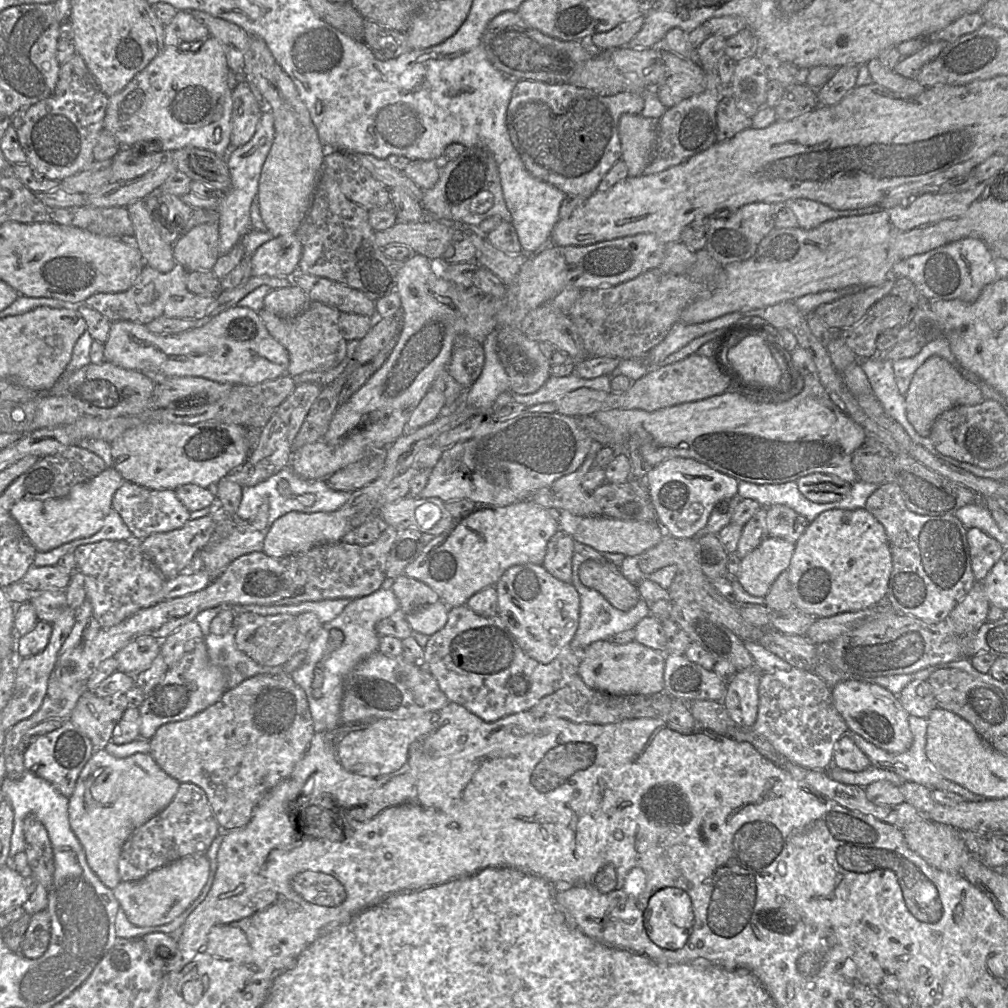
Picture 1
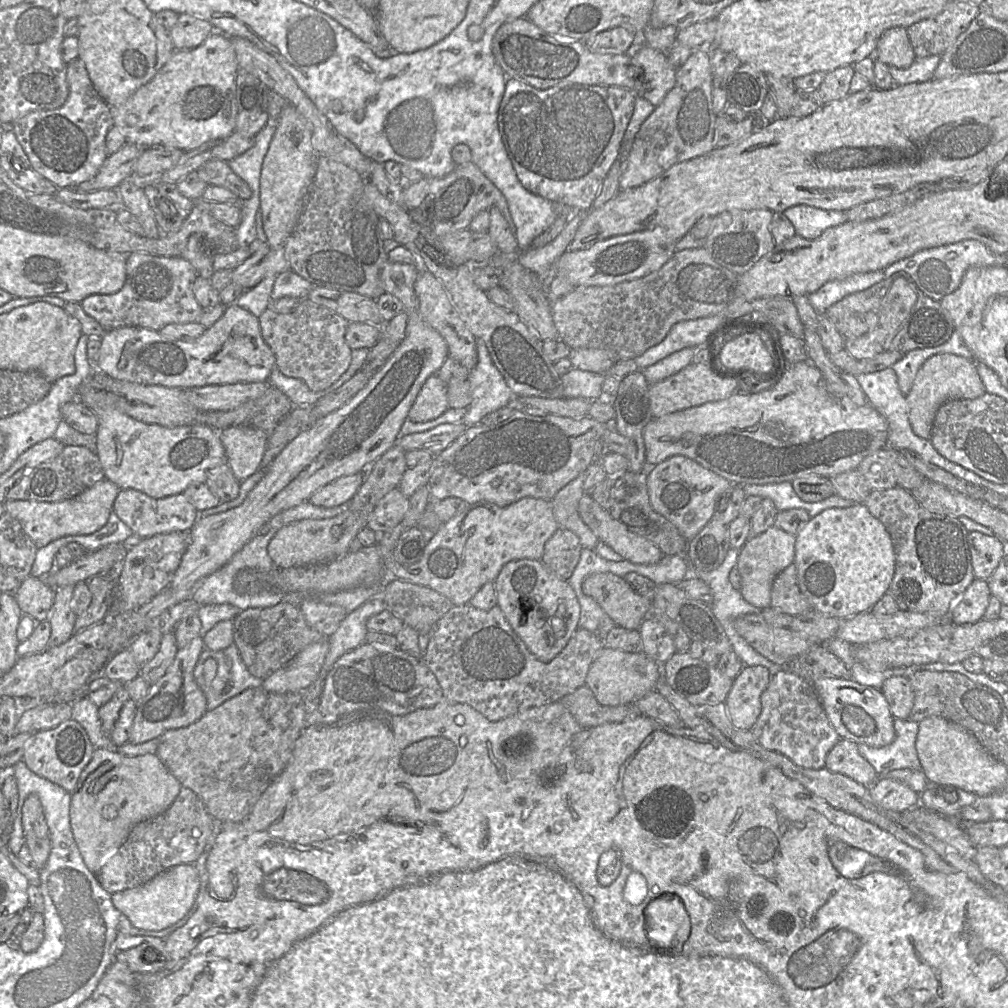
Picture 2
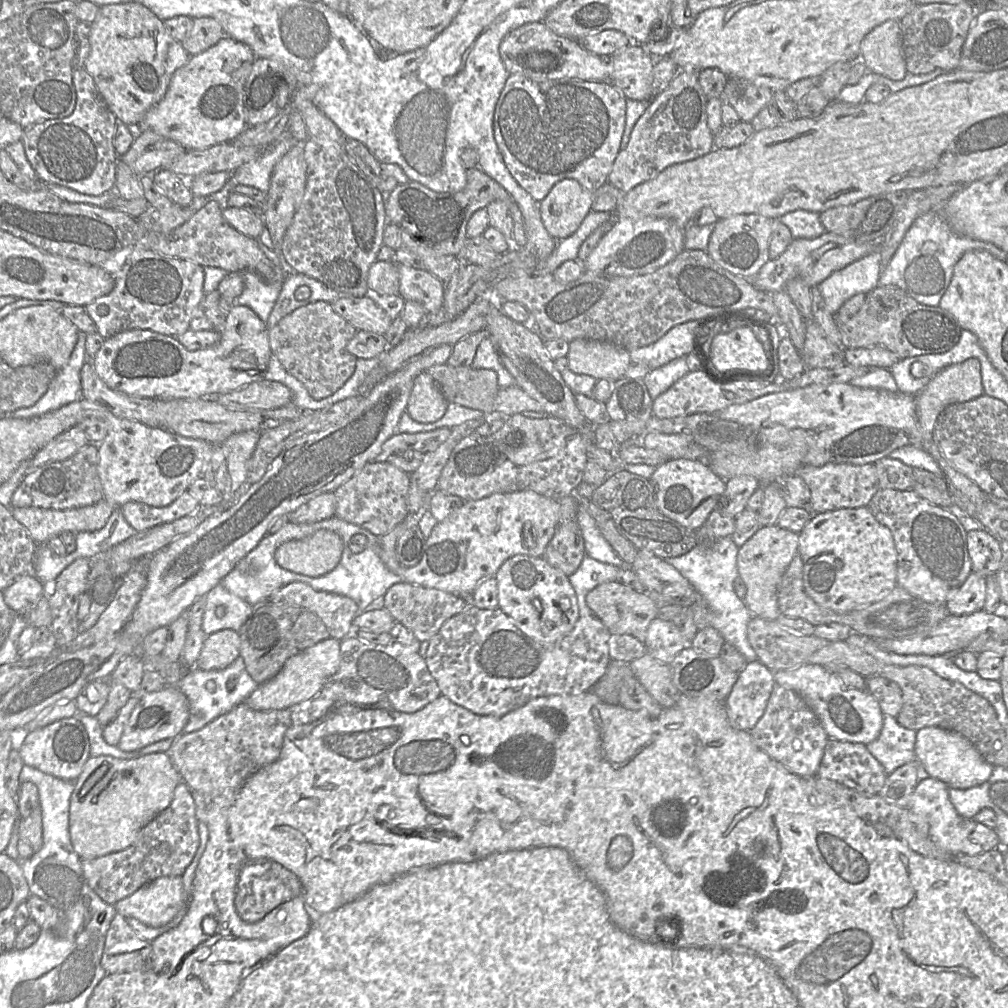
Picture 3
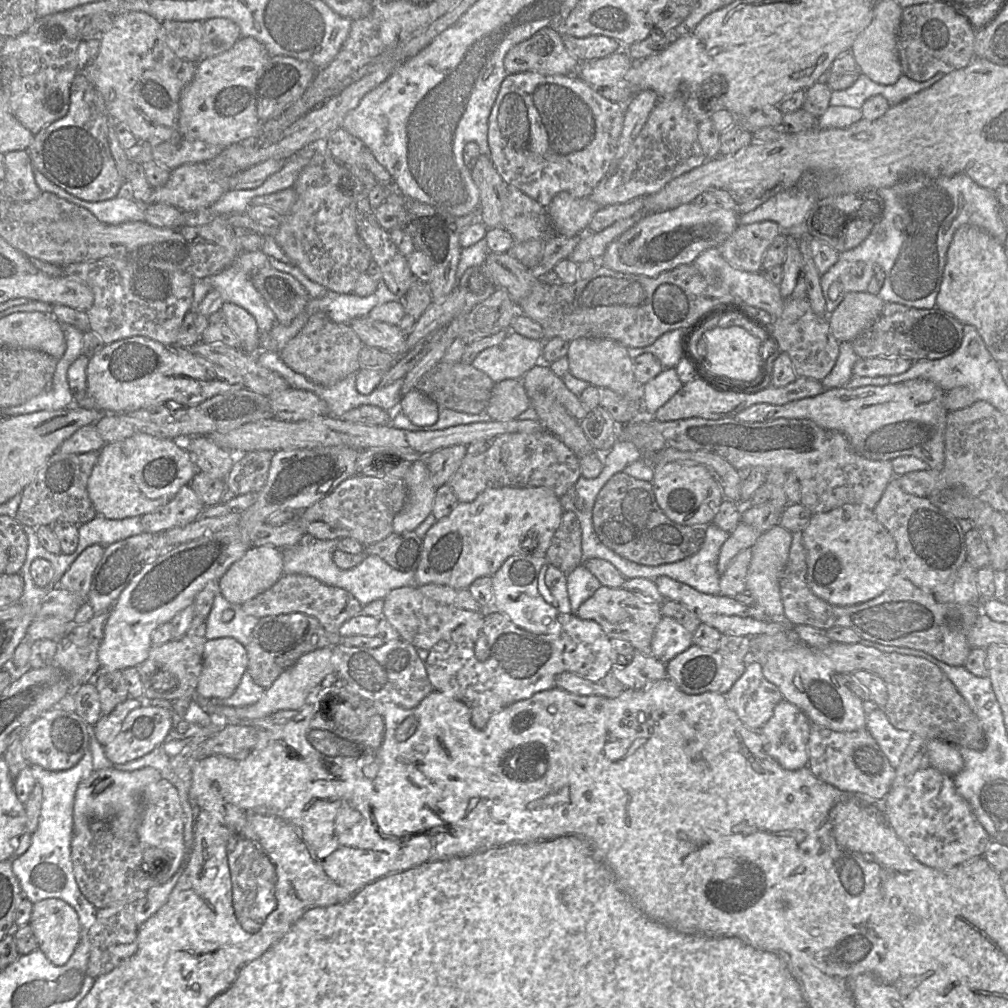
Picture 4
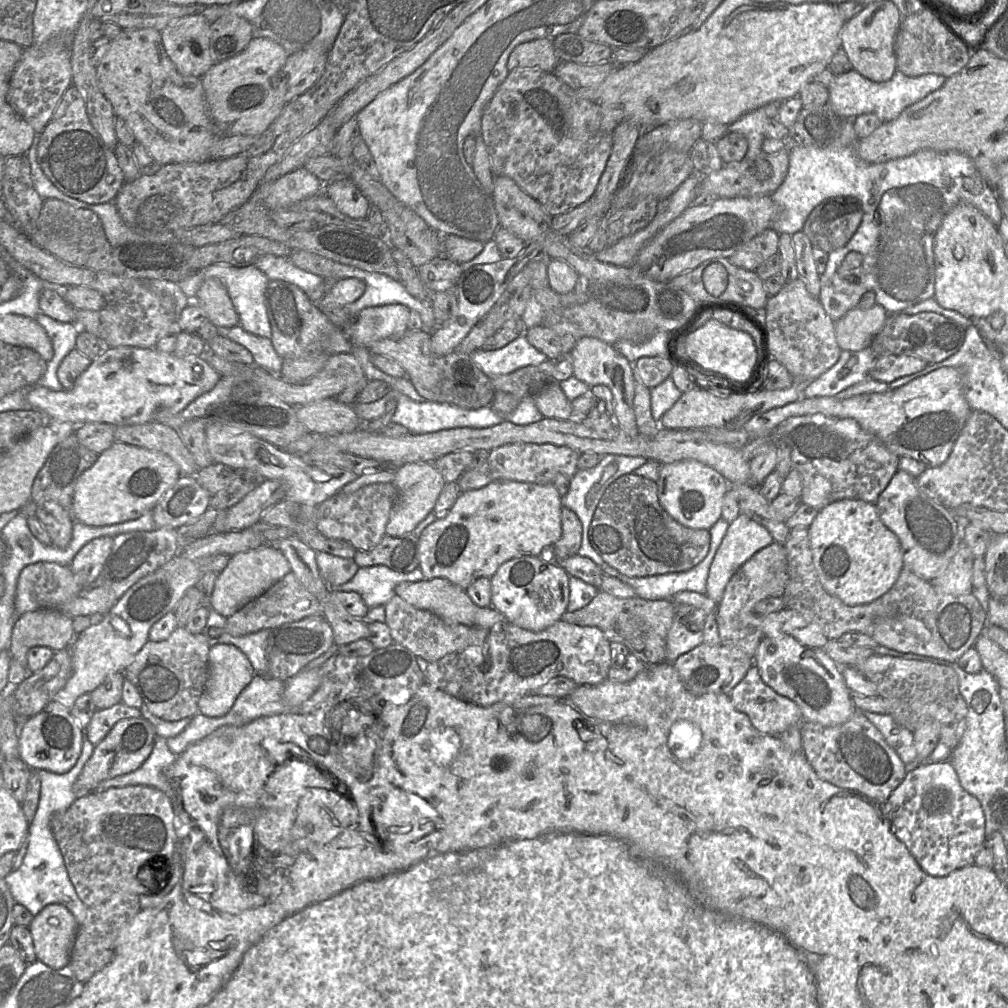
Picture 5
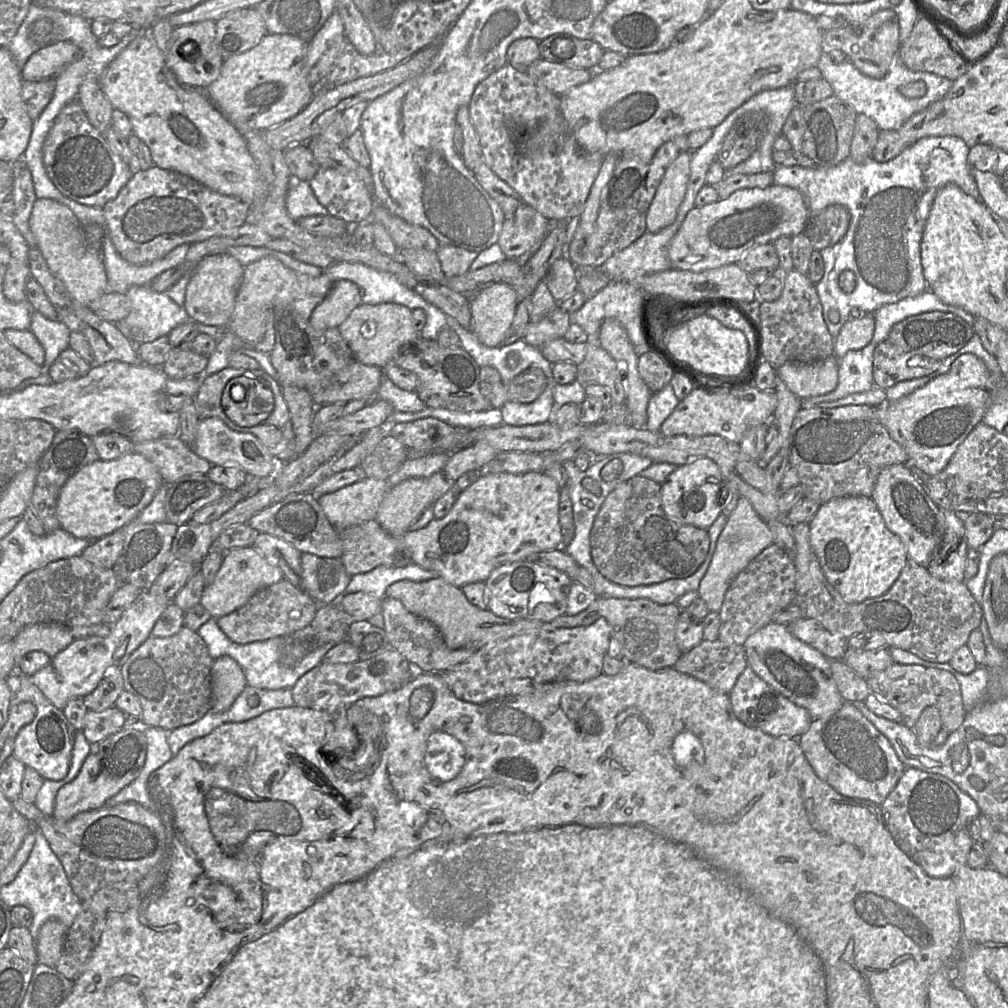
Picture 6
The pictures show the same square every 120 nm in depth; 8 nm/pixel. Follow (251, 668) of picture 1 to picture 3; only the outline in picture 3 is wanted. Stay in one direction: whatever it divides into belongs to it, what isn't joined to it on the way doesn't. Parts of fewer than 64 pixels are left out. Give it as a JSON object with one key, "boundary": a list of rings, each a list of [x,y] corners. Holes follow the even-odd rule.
{"boundary":[[[239,656],[228,667],[221,670],[204,671],[196,666],[191,667],[186,676],[175,686],[186,696],[189,704],[189,719],[183,733],[192,733],[243,703],[260,685],[251,678],[243,659]],[[229,679],[236,681],[233,690],[227,688]],[[209,680],[215,682],[214,691],[206,688],[206,682]]]}

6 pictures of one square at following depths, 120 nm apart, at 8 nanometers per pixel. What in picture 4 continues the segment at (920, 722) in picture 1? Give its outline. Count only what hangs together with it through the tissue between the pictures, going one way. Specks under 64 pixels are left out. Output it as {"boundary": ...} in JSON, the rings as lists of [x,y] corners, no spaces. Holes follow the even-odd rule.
{"boundary":[[[873,706],[867,711],[866,729],[896,769],[914,734],[895,728],[885,711]]]}

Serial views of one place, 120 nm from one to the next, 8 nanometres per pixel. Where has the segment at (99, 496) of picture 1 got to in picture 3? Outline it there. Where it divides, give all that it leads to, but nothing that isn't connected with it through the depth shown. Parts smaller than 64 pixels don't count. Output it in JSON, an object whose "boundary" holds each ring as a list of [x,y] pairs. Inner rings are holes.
{"boundary":[[[104,499],[96,504],[66,510],[43,509],[37,507],[11,507],[13,517],[27,530],[36,544],[46,544],[51,537],[64,532],[93,532],[100,530],[107,523],[115,507]]]}

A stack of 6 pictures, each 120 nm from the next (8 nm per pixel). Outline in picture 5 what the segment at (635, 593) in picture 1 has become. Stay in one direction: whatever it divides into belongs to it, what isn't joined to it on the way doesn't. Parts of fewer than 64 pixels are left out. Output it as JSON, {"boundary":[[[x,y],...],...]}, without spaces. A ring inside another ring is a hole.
{"boundary":[[[598,591],[586,606],[574,612],[565,611],[560,620],[579,626],[597,627],[608,641],[624,644],[638,659],[647,665],[654,665],[666,661],[666,637],[675,616],[675,608],[676,604],[671,599],[616,597]]]}

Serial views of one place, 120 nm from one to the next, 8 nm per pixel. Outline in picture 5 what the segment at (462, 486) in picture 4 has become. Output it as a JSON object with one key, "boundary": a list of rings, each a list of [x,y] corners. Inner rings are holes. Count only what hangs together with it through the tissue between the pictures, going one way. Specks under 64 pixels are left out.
{"boundary":[[[513,443],[490,451],[487,459],[472,470],[465,470],[457,480],[462,492],[482,488],[493,481],[509,480],[536,484],[552,483],[558,474],[569,479],[578,470],[577,462],[581,453],[567,446],[554,444]]]}

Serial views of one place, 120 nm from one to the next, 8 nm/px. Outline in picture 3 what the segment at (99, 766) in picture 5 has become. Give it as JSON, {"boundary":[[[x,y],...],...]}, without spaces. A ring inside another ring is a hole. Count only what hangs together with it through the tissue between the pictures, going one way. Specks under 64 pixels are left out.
{"boundary":[[[166,685],[139,700],[131,712],[117,746],[122,751],[131,752],[160,740],[174,739],[183,733],[188,719],[189,704],[186,696],[175,685]]]}

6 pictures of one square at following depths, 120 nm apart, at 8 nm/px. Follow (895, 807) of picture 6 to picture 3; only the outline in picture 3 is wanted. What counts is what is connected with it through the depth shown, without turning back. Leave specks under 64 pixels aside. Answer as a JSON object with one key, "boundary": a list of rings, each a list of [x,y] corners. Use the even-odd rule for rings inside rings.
{"boundary":[[[927,777],[917,783],[907,809],[927,821],[930,837],[952,857],[956,854],[978,855],[998,848],[1000,843],[995,829],[961,816],[949,799],[948,790],[942,781]]]}

